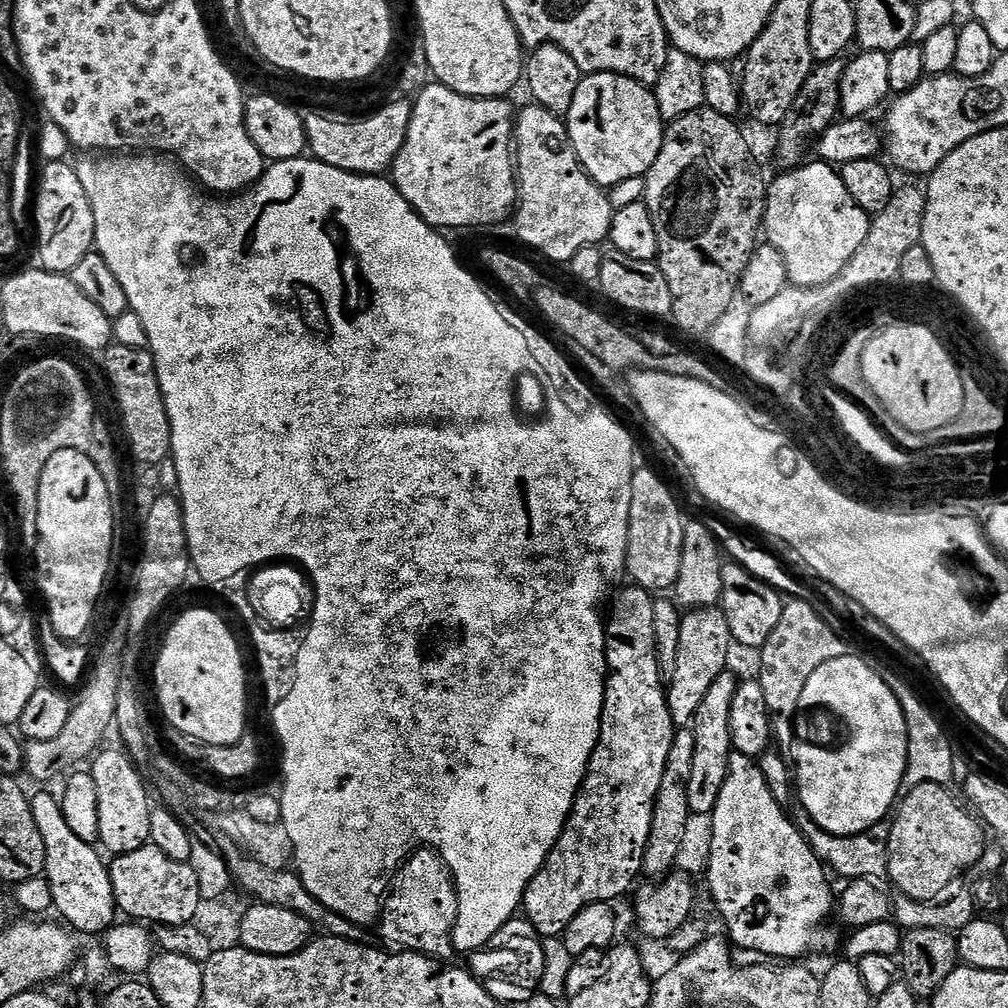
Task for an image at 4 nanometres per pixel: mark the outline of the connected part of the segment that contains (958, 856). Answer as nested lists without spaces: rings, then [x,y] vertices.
[[[924,783],[907,791],[891,823],[886,874],[913,903],[939,901],[964,870],[985,859],[985,827],[962,810],[948,790],[945,785]]]

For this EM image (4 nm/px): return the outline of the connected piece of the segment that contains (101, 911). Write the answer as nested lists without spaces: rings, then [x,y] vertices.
[[[40,792],[36,797],[33,795],[30,801],[34,822],[38,824],[38,830],[46,844],[44,871],[52,891],[55,911],[60,911],[59,919],[77,933],[107,932],[117,923],[118,909],[112,889],[112,874],[106,860],[104,864],[105,857],[99,851],[96,853],[97,849],[93,845],[82,842],[82,838],[78,838],[78,834],[74,834],[74,830],[66,826],[64,811],[55,795],[52,797],[48,792]]]

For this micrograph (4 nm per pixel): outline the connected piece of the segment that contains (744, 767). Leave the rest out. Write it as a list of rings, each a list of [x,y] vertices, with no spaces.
[[[733,755],[731,762],[728,764],[728,777],[722,786],[722,794],[718,794],[716,808],[710,813],[713,822],[713,842],[710,850],[706,877],[708,876],[708,888],[712,891],[712,900],[716,903],[716,908],[720,911],[720,916],[724,919],[724,924],[728,927],[727,939],[737,948],[746,950],[758,950],[763,954],[772,956],[781,956],[787,962],[796,962],[807,952],[832,952],[836,948],[836,932],[830,925],[824,924],[828,920],[828,915],[834,912],[834,894],[832,888],[828,885],[829,873],[825,865],[816,856],[815,850],[808,844],[807,838],[799,831],[795,823],[790,819],[789,813],[786,812],[785,805],[779,804],[774,800],[770,789],[766,784],[766,778],[760,769],[759,763],[751,756]]]

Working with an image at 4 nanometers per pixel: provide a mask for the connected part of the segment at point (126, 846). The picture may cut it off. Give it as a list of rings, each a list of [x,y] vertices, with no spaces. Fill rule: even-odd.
[[[120,750],[103,752],[101,751],[91,761],[91,764],[93,764],[90,764],[94,786],[98,786],[99,843],[104,844],[105,849],[103,848],[103,851],[105,853],[112,852],[113,857],[125,856],[127,852],[138,850],[151,841],[150,818],[154,804],[153,801],[148,801],[148,792],[144,789],[144,780],[140,777],[139,770],[131,764],[133,761]]]

